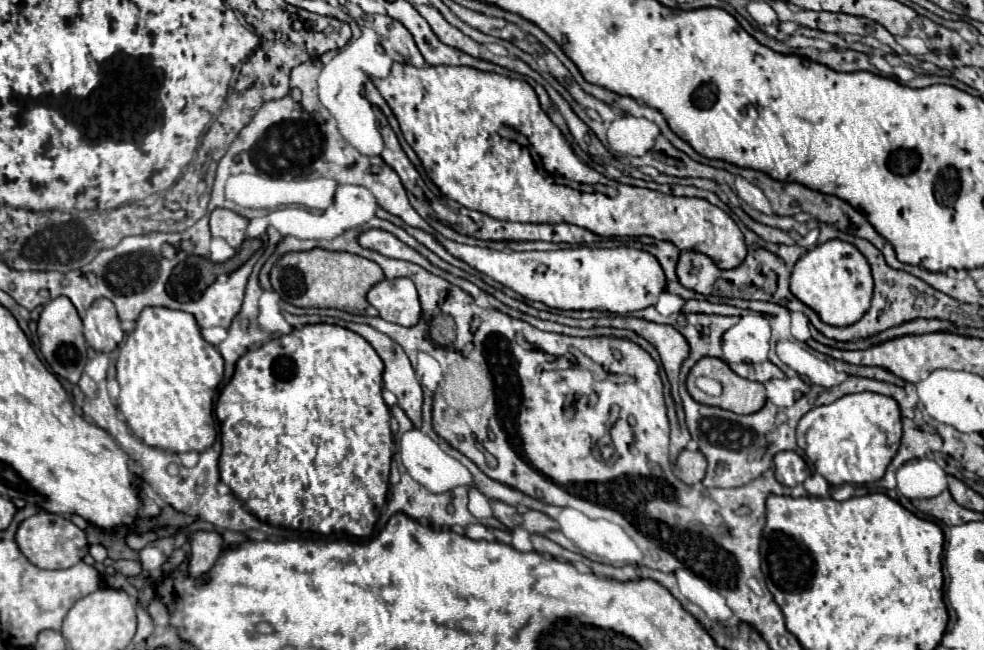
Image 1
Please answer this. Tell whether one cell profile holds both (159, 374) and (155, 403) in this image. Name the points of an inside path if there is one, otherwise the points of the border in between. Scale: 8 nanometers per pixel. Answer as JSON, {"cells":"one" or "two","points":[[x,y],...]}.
{"cells":"one","points":[[158,389]]}

